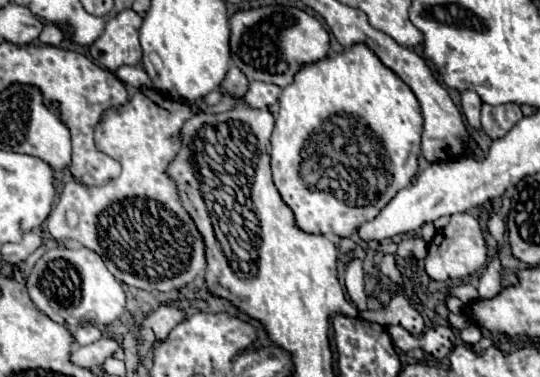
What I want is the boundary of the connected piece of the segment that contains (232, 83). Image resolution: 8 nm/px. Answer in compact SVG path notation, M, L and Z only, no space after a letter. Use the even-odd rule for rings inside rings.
M230 68L224 82L222 82L224 90L232 96L244 96L248 92L248 78L244 76L244 72L240 68Z

